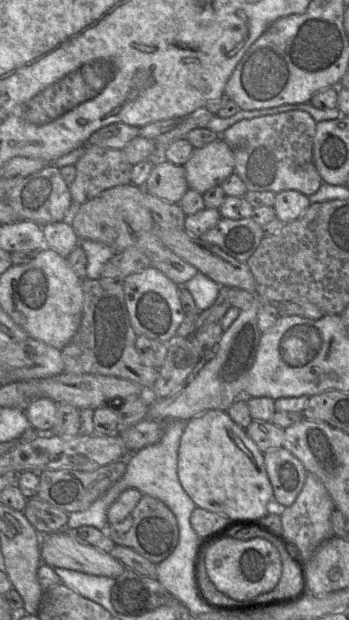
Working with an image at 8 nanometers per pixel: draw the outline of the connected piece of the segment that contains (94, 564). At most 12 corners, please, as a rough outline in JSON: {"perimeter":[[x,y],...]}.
{"perimeter":[[66,530],[41,535],[41,561],[117,578],[125,566]]}

